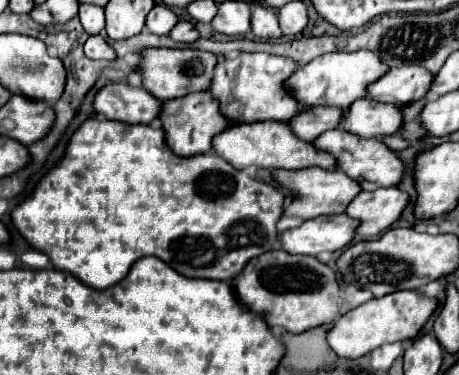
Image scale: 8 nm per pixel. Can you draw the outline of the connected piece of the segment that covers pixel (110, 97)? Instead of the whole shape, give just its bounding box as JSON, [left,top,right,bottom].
[93,84,161,124]

